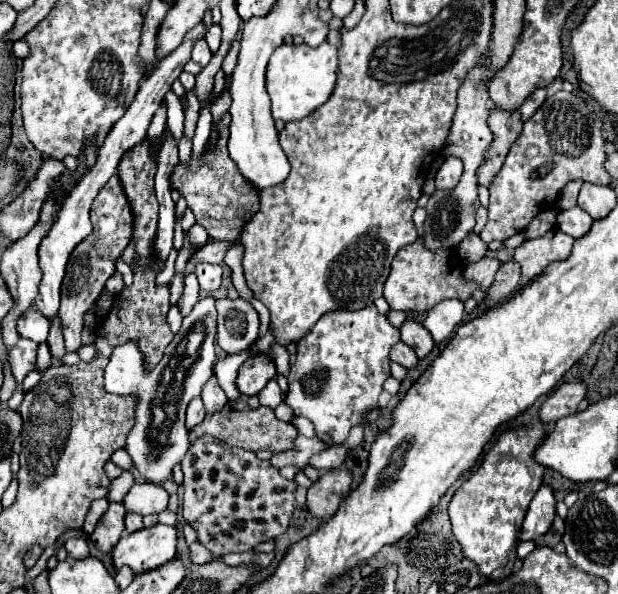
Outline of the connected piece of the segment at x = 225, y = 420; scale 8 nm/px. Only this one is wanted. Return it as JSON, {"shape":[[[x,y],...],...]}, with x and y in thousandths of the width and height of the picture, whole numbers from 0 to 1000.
{"shape":[[[400,668],[371,675],[364,682],[361,692],[354,692],[354,699],[335,699],[319,719],[312,719],[312,732],[316,736],[328,736],[328,732],[341,732],[367,749],[377,753],[390,753],[390,756],[403,756],[403,759],[419,759],[419,756],[432,756],[439,763],[461,763],[471,759],[477,753],[477,736],[481,726],[471,712],[458,712],[445,702],[445,692],[439,685],[419,685],[419,689],[406,689],[400,682]]]}

